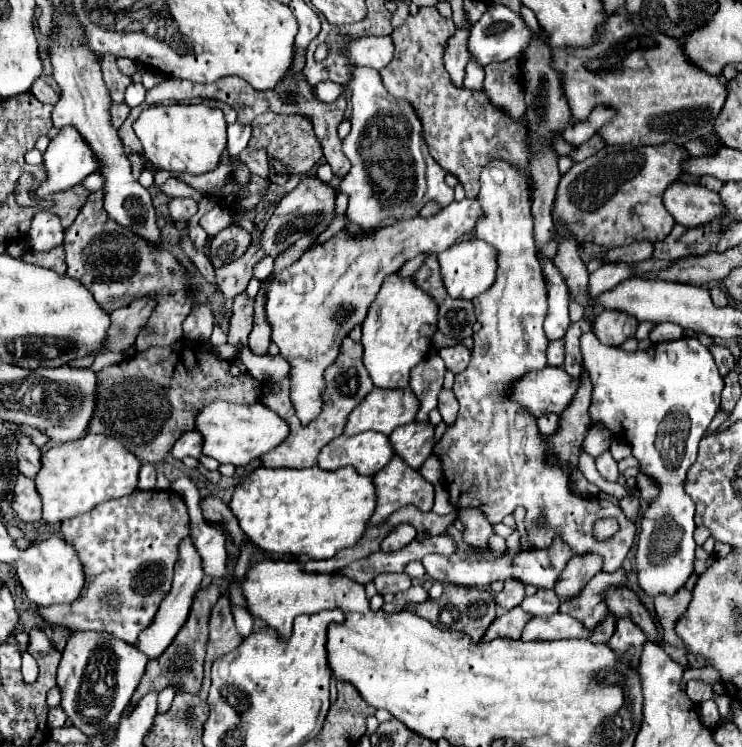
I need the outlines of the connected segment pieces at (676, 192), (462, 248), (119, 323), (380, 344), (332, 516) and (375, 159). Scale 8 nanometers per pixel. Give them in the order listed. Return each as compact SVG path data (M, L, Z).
M671 184L663 194L663 204L677 224L697 228L725 214L725 206L717 192L697 184Z
M479 238L461 240L461 242L453 244L451 248L443 250L437 258L439 258L445 288L447 288L449 296L453 296L453 298L473 300L477 294L485 292L495 282L495 276L497 276L497 250L493 250L493 246L489 246L487 242L481 242Z
M135 298L129 306L121 306L111 314L111 330L109 330L109 350L123 352L135 344L137 332L147 322L153 312L153 298Z
M397 272L389 274L363 322L363 362L373 384L379 388L405 388L409 384L409 370L429 354L435 332L437 304L433 298L413 284L413 276L403 278Z
M259 466L235 488L229 508L241 530L261 550L321 560L363 538L375 504L373 480L357 474L353 466L335 472L325 472L319 466L299 470Z
M351 66L351 132L343 140L343 154L351 162L349 174L341 180L339 190L347 194L349 206L345 212L347 222L357 224L363 232L371 232L381 228L383 220L409 220L417 218L421 208L427 202L437 202L439 206L447 206L453 202L453 188L445 184L447 172L427 154L423 148L423 126L417 118L417 112L405 100L389 100L390 95L381 82L379 72L372 68L357 68Z

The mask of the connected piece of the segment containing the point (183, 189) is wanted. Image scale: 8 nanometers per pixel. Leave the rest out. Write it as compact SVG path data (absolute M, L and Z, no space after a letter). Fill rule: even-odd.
M169 178L164 184L161 186L157 186L157 188L166 194L179 196L179 197L191 197L196 202L199 203L203 198L203 194L189 188L184 182L179 181L178 179Z

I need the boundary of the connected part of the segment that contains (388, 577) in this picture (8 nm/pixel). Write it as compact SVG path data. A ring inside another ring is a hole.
M379 574L375 578L375 586L377 586L377 580L383 584L383 592L381 594L397 594L397 592L403 592L411 586L411 578L407 574Z

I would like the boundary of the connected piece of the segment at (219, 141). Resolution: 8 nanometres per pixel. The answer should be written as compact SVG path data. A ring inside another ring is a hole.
M159 104L149 106L133 122L133 130L141 140L145 158L161 170L205 174L219 162L221 152L227 148L227 124L219 108L205 104Z

